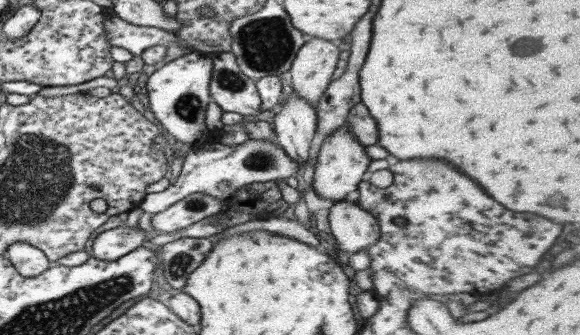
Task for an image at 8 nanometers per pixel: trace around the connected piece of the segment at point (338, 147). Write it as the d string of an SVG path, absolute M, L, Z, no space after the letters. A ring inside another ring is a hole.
M345 121L323 138L316 162L311 167L311 178L306 184L310 185L312 191L323 199L332 199L335 202L343 200L347 193L357 189L369 162L370 159L365 153L364 145L361 145L350 134L348 123Z

